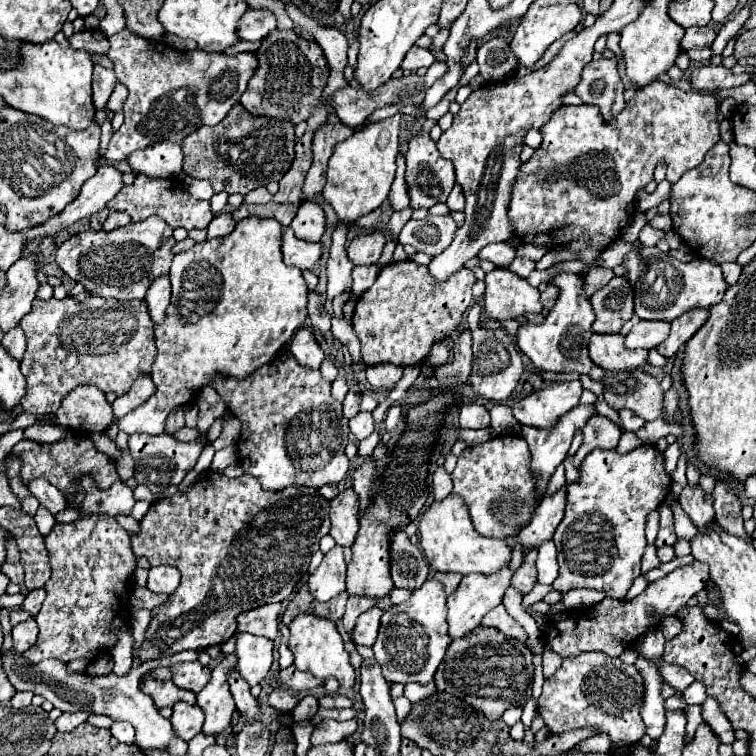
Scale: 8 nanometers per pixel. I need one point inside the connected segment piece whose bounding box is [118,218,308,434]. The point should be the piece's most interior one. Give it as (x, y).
(234, 305)

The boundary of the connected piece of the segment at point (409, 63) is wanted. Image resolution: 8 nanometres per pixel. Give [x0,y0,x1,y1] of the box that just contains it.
[402,46,434,72]

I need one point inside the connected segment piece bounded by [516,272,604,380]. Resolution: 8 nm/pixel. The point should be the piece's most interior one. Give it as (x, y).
(560, 344)

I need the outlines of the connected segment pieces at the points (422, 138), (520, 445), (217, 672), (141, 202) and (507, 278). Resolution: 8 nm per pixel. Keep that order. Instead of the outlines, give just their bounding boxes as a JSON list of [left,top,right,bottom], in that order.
[[406,132,454,208],[452,436,534,540],[196,654,236,736],[108,174,214,230],[484,268,540,320]]

